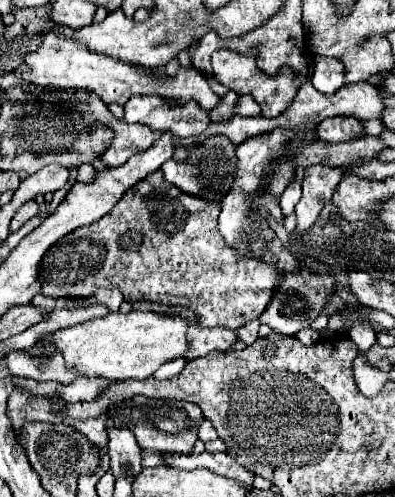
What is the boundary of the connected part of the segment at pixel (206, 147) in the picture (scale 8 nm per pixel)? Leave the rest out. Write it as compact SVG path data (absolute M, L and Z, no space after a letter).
M209 138L207 142L203 142L203 146L197 146L195 150L187 148L187 162L175 162L175 158L169 158L161 166L161 172L167 182L175 184L185 194L203 198L207 202L223 202L235 180L237 170L235 150L237 146L231 146L227 138Z

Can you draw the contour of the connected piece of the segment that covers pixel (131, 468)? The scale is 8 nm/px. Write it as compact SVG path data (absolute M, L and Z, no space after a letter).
M109 428L109 456L115 478L129 478L141 472L141 448L129 428Z

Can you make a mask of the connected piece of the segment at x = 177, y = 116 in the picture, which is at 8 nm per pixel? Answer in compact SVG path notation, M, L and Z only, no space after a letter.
M131 96L123 106L127 122L139 122L151 130L171 130L175 136L201 134L203 126L211 124L205 110L199 110L195 102L183 106L171 106L159 96Z

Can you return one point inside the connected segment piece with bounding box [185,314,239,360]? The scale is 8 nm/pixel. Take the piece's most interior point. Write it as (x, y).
(203, 340)

